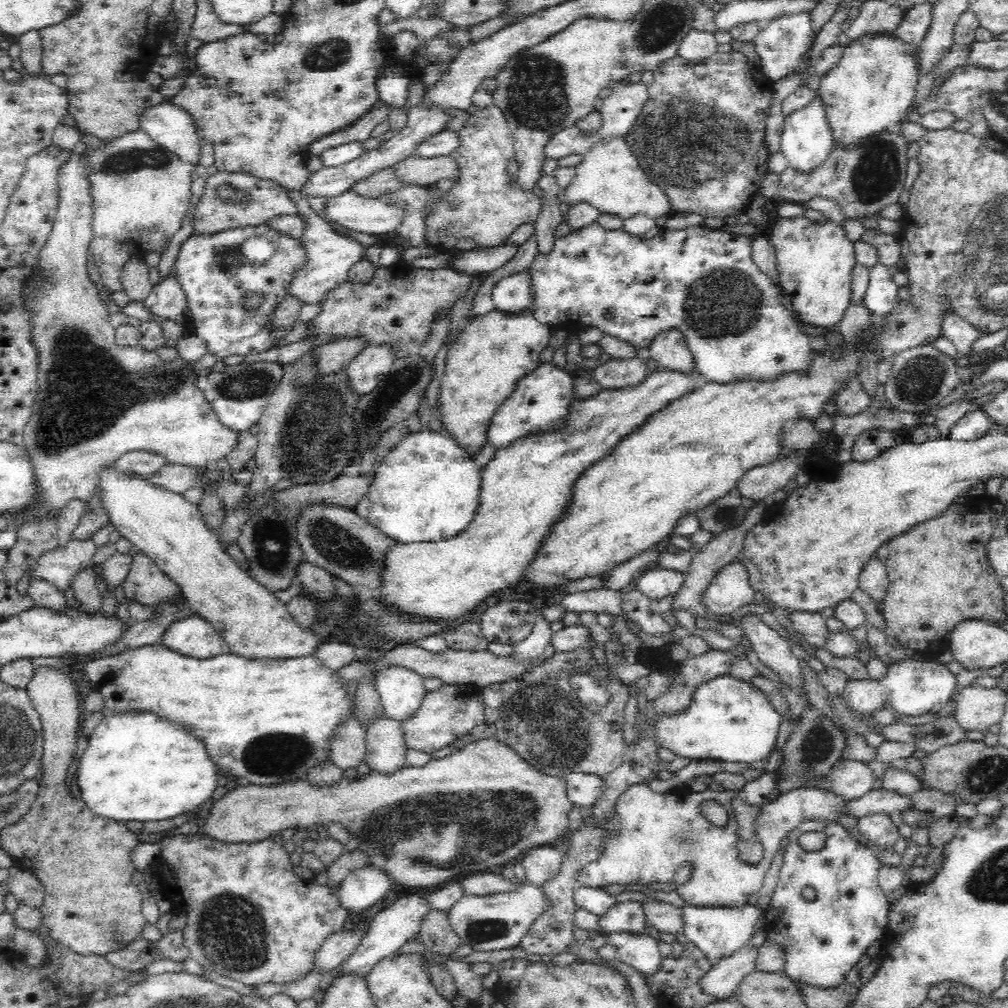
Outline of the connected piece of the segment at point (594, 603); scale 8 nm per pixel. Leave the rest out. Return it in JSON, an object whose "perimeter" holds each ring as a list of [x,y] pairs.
{"perimeter":[[[602,587],[581,592],[567,593],[564,599],[558,603],[568,612],[607,612],[610,615],[622,615],[631,632],[637,634],[641,628],[631,618],[627,618],[621,612],[623,590],[615,591]]]}

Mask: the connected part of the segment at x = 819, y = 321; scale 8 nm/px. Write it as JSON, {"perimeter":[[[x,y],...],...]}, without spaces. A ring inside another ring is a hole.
{"perimeter":[[[804,215],[770,220],[770,244],[775,250],[775,265],[780,287],[792,299],[792,308],[804,324],[831,329],[838,325],[851,304],[851,272],[856,264],[854,245],[845,235],[844,229],[830,220],[825,224],[812,221]]]}

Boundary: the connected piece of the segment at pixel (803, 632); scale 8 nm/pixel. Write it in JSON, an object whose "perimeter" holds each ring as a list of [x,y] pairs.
{"perimeter":[[[816,611],[790,613],[790,620],[793,627],[812,646],[825,649],[828,640],[829,629],[826,627],[826,620]]]}

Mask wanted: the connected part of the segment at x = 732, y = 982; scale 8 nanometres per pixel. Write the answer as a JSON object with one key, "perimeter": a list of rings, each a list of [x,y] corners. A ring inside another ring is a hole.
{"perimeter":[[[744,946],[729,957],[720,959],[701,976],[699,985],[702,992],[716,1002],[731,1000],[742,979],[755,971],[758,949]]]}

